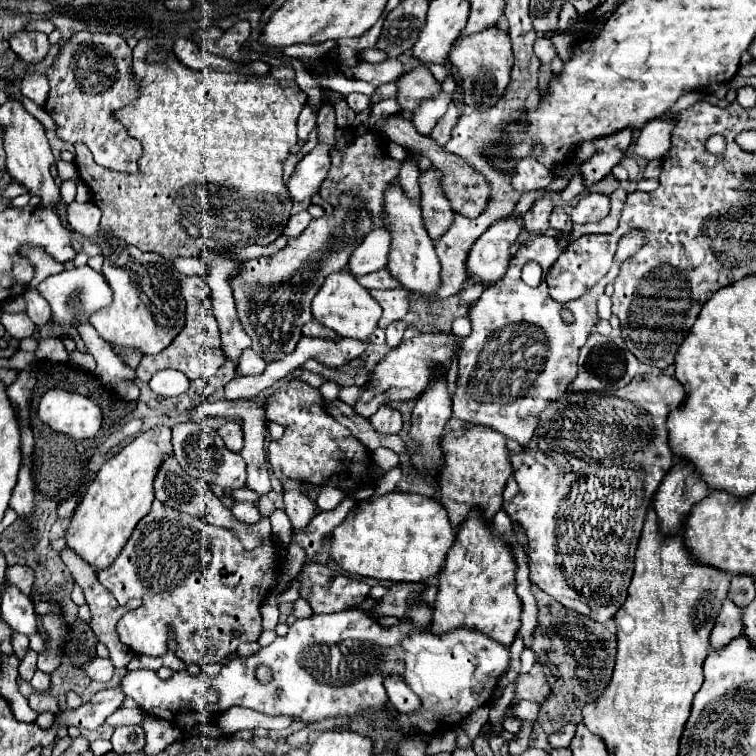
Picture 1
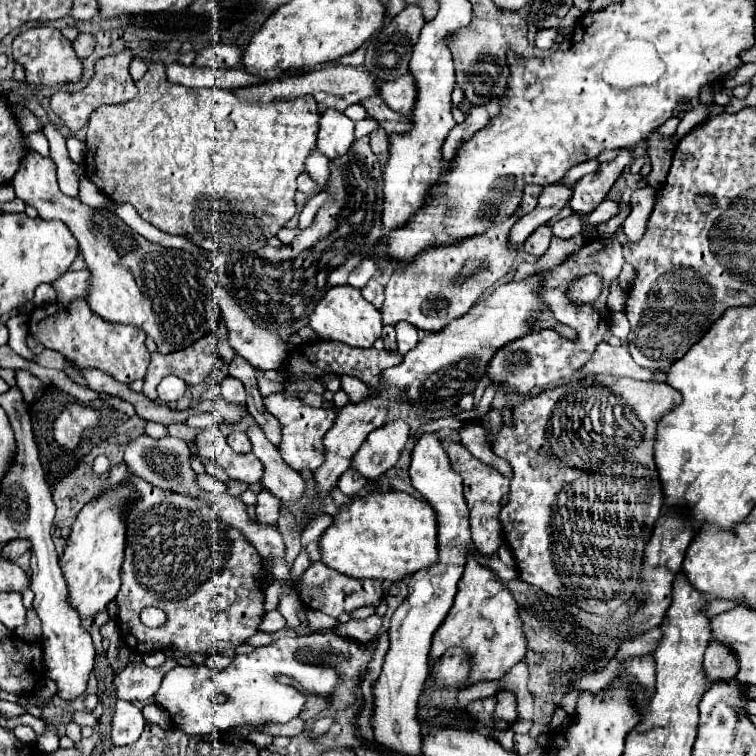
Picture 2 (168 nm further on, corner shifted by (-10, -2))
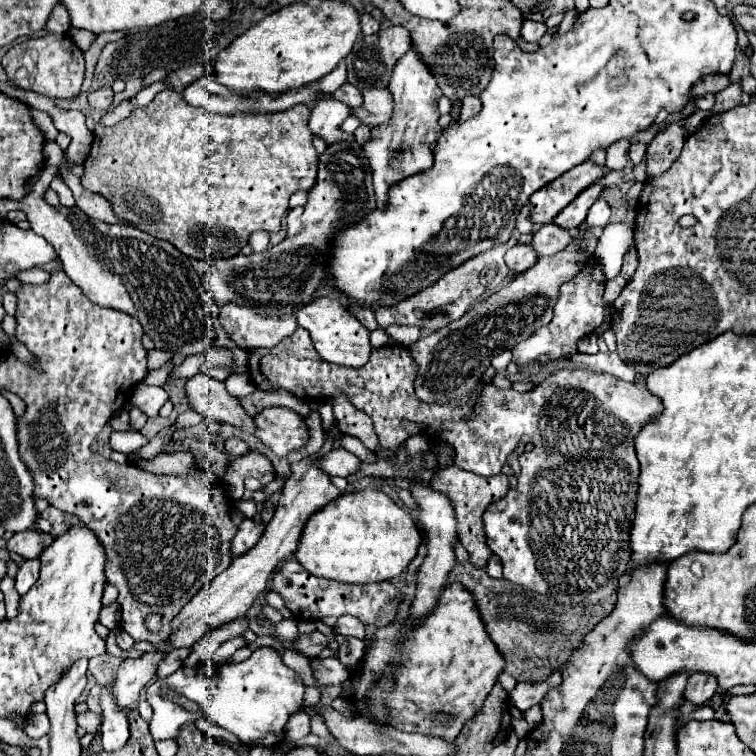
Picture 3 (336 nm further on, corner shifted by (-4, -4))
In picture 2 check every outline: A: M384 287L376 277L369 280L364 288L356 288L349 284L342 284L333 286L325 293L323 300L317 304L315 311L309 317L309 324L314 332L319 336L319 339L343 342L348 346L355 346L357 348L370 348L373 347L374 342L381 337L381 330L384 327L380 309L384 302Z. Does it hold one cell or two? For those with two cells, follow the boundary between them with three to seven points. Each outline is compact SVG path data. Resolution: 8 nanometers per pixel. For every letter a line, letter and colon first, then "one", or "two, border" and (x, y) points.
A: two, border (361, 289), (360, 293), (379, 309)

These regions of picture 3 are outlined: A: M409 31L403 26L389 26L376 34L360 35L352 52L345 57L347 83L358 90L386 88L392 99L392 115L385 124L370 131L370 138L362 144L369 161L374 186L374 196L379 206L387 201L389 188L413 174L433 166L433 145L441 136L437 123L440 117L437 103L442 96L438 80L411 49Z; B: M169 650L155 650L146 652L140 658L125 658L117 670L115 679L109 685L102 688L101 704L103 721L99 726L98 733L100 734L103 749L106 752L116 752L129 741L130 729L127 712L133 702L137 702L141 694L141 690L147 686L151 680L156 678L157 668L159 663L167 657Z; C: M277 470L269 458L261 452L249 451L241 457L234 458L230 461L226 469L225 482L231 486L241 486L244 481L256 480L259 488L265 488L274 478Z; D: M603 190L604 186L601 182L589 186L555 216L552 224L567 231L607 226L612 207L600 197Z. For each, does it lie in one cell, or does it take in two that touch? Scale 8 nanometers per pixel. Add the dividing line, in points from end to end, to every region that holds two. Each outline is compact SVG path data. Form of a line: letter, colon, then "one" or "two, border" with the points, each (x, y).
A: two, border (410, 49), (394, 64), (388, 82), (385, 85), (386, 87)
B: two, border (113, 680), (109, 693), (112, 696), (113, 702), (126, 712)
C: one
D: two, border (600, 197), (588, 208), (582, 223), (583, 227)

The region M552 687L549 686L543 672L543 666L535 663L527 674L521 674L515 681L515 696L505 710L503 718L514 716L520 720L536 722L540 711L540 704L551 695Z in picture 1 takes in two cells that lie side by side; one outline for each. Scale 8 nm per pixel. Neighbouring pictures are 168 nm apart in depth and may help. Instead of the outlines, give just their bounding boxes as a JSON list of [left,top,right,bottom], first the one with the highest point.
[[503,663,552,718],[511,700,540,723]]

